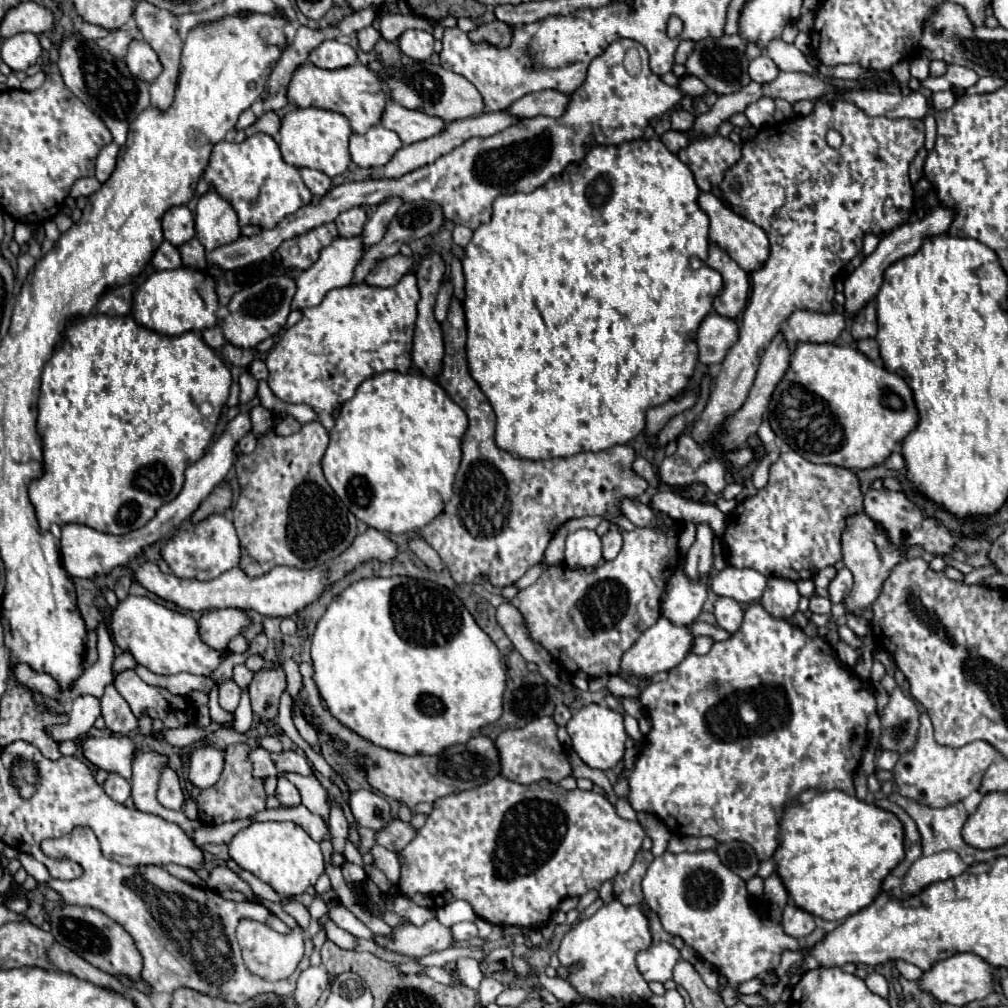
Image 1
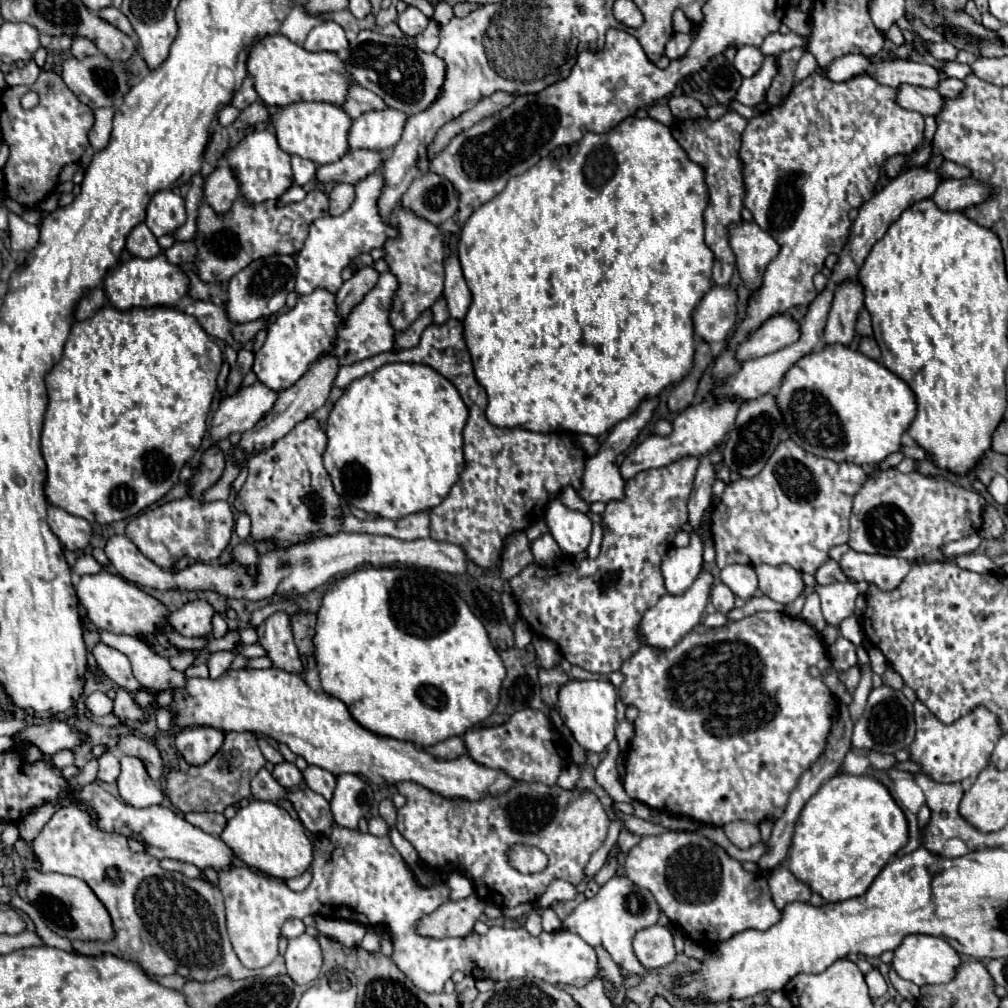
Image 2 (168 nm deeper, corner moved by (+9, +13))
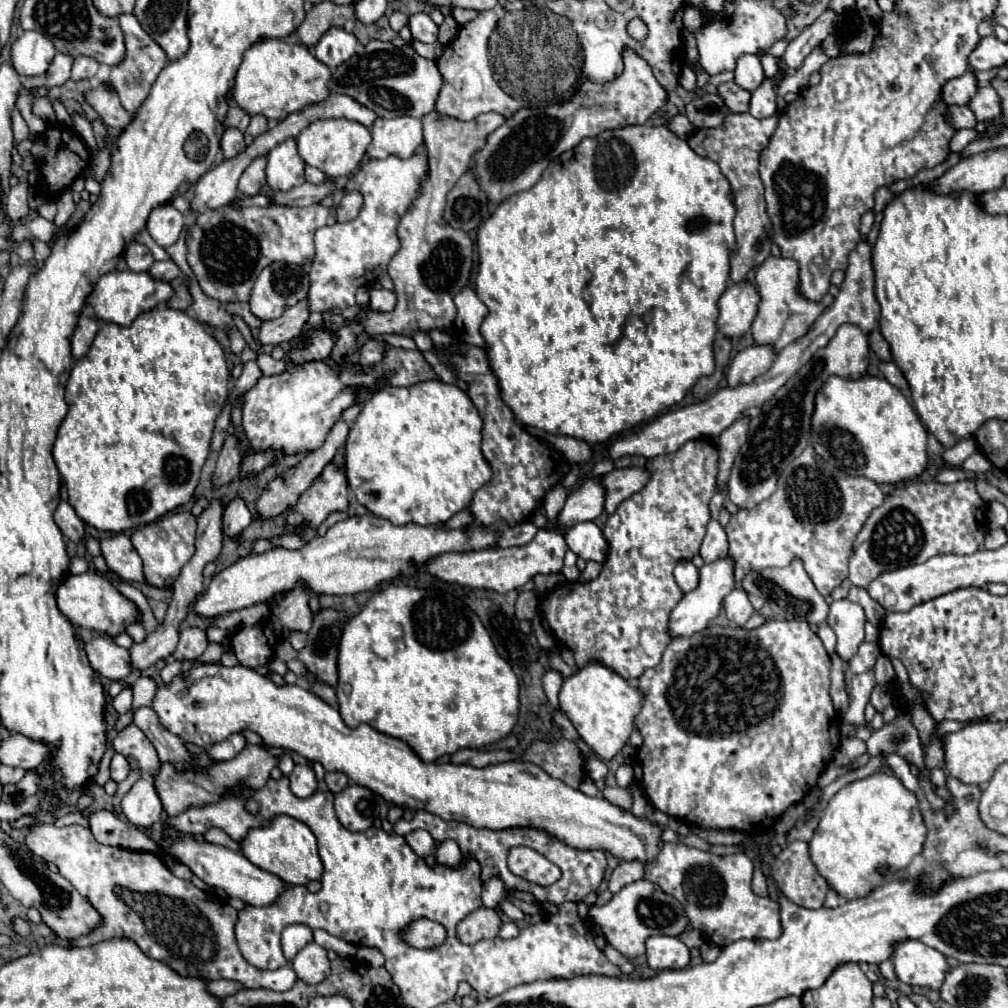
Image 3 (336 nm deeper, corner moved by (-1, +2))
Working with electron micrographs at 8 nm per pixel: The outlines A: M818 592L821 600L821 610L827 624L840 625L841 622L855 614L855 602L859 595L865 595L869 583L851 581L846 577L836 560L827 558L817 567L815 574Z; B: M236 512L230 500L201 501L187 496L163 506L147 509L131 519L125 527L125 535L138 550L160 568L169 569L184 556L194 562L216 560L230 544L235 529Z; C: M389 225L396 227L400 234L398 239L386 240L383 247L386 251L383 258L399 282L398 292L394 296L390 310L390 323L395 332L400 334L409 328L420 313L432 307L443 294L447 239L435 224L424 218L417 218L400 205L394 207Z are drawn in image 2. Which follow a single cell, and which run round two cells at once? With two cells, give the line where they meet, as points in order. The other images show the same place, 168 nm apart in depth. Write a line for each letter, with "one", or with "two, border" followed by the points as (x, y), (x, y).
A: two, border (850, 581), (833, 581), (817, 585)
B: one
C: one

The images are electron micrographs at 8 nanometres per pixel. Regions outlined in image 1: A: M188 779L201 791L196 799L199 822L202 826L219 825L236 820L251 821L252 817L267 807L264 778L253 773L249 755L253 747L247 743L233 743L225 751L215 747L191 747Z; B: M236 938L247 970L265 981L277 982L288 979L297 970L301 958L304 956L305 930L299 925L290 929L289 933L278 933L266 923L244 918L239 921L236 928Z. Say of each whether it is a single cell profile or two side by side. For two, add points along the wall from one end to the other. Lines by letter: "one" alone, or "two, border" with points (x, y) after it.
A: two, border (224, 752), (223, 768), (217, 780), (201, 790)
B: one

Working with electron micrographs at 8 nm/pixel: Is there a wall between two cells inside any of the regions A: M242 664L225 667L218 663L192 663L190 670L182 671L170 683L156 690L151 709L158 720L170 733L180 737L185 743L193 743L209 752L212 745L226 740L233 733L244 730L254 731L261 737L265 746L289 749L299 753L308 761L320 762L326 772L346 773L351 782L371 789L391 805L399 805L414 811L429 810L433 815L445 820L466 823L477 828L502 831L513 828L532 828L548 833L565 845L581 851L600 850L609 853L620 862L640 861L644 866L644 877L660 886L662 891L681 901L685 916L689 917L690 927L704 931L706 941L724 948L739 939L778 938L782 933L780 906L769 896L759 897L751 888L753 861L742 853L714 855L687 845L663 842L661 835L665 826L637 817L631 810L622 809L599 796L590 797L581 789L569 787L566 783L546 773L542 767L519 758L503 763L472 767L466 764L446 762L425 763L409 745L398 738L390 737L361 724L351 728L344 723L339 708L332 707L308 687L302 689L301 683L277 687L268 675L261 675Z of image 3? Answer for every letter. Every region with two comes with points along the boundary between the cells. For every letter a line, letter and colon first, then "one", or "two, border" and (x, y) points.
A: two, border (664, 842), (655, 858), (651, 862), (643, 864)

